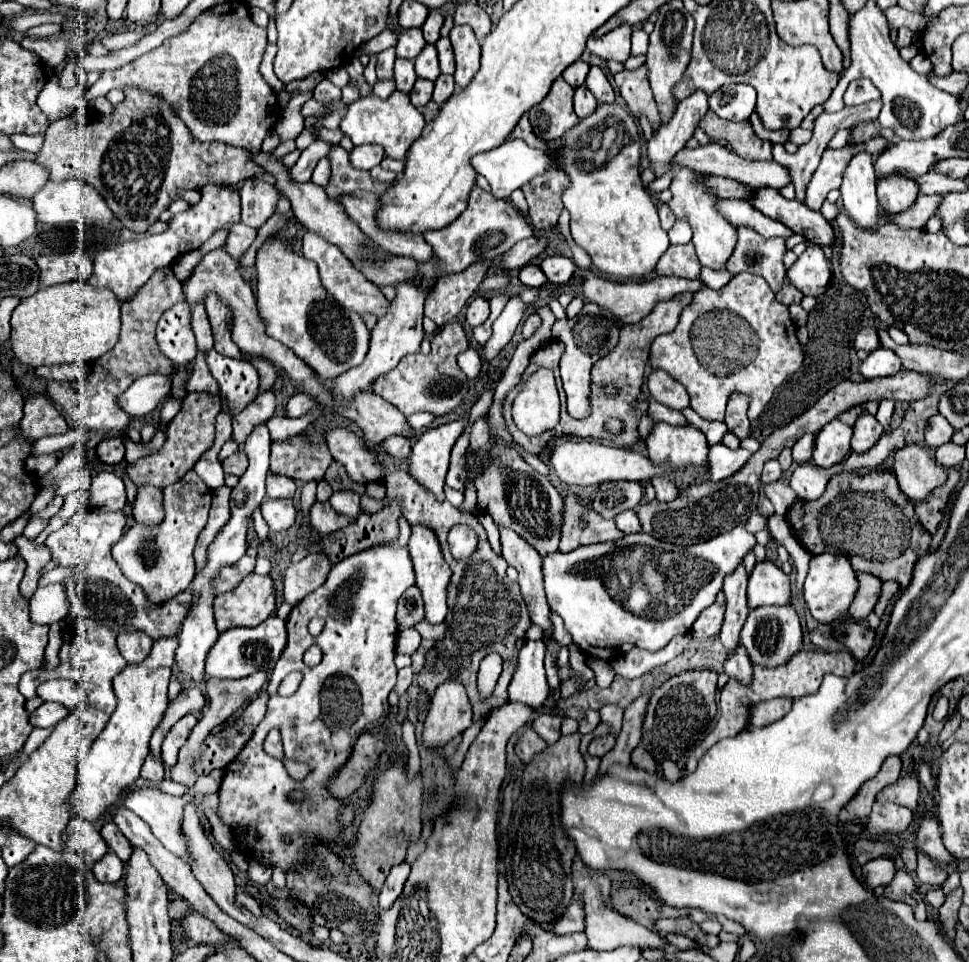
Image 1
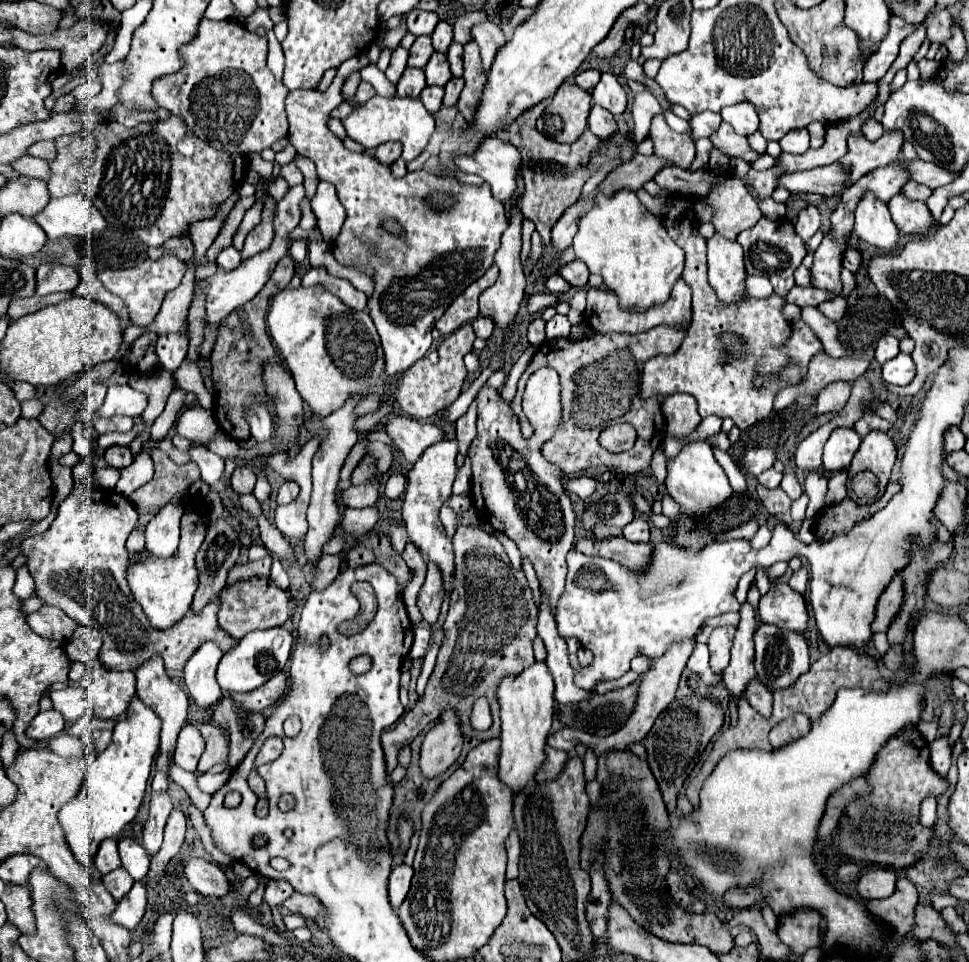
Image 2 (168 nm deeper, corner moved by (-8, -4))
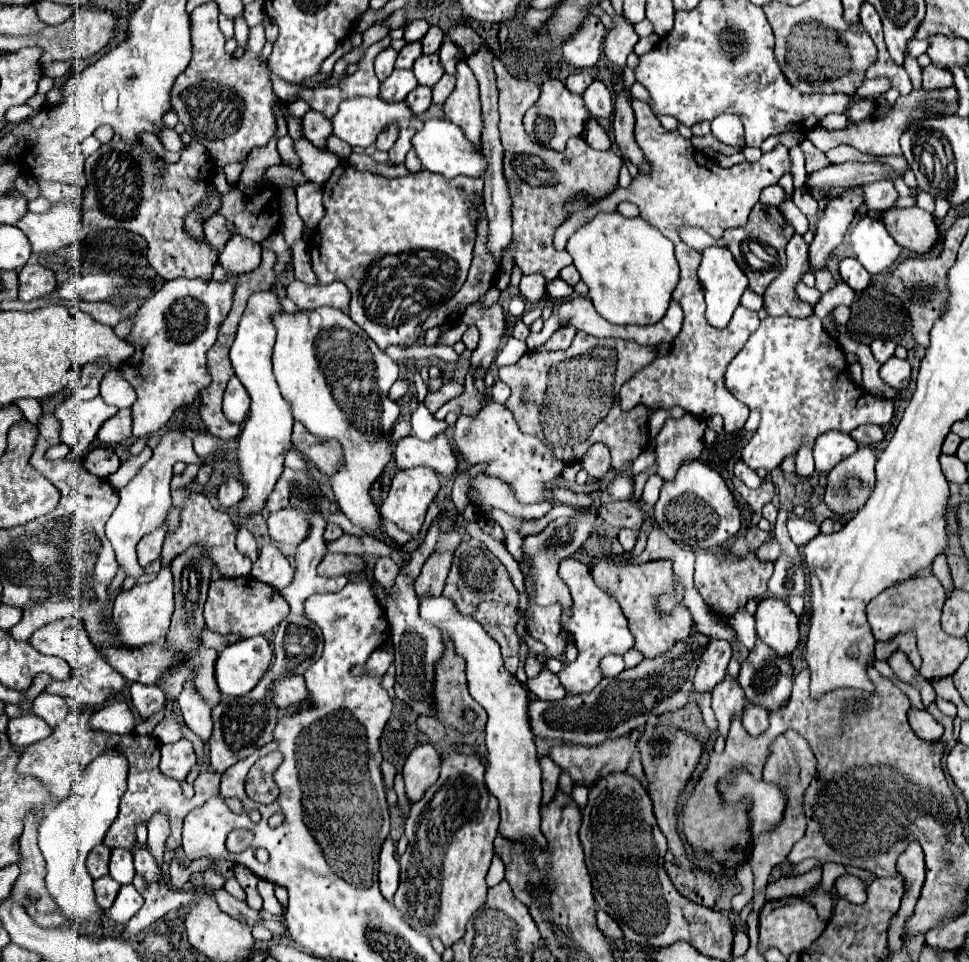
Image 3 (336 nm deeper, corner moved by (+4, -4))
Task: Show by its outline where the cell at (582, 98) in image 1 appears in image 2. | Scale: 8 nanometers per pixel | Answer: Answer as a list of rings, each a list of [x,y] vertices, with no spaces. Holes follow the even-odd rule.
[[[592,106],[588,128],[602,140],[608,140],[618,132],[618,126],[616,126],[612,114],[606,112],[604,108],[598,108],[598,106]]]

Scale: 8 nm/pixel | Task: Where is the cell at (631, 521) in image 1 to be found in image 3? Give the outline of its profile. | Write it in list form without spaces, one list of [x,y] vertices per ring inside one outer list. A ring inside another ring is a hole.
[[[622,528],[622,530],[618,532],[618,542],[622,544],[622,548],[624,548],[626,552],[632,550],[634,544],[636,544],[636,532],[634,532],[634,530],[628,530],[628,528]]]

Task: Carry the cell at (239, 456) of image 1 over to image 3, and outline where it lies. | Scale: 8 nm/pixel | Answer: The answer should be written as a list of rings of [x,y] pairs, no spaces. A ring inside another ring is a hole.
[[[228,478],[218,488],[218,500],[220,500],[220,504],[224,508],[236,506],[242,498],[244,498],[244,486],[242,486],[242,482],[238,478]]]

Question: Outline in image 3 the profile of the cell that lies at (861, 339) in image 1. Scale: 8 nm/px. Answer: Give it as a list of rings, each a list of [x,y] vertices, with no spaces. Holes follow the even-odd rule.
[[[878,338],[878,340],[874,340],[874,342],[870,344],[870,348],[872,348],[874,358],[876,358],[880,364],[884,364],[884,362],[894,354],[896,344],[894,344],[892,340],[882,340],[882,338]]]

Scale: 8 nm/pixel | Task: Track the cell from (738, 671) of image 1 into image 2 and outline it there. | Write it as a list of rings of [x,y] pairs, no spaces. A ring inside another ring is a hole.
[[[754,680],[754,684],[750,684],[750,688],[746,688],[744,696],[758,714],[762,714],[764,718],[770,718],[770,714],[772,714],[772,692],[768,688],[762,688],[762,684],[758,684],[758,680]]]

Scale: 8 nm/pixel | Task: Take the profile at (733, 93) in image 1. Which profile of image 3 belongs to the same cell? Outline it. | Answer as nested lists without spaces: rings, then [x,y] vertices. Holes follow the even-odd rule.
[[[722,114],[722,116],[716,116],[712,120],[712,134],[724,142],[724,144],[730,144],[730,146],[742,146],[744,142],[744,128],[742,128],[742,120],[740,116],[734,116],[734,114]]]

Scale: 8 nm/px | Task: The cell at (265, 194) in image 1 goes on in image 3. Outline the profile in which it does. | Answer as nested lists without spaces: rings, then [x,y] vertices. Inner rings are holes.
[[[232,236],[220,252],[220,264],[226,272],[252,272],[260,264],[260,244],[254,244],[244,236]]]

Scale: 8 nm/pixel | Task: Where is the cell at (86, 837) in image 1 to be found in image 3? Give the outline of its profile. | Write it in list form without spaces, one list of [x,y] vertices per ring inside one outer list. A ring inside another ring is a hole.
[[[104,844],[96,846],[96,848],[88,854],[88,860],[86,860],[86,866],[88,866],[90,876],[92,876],[94,880],[106,876],[106,874],[108,874],[108,862],[110,862],[110,848],[106,848]]]

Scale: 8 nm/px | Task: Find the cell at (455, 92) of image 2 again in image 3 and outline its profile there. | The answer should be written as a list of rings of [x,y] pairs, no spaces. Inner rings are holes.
[[[444,74],[444,76],[436,82],[436,86],[432,88],[432,90],[434,90],[432,102],[434,102],[434,104],[444,104],[446,98],[450,96],[450,92],[454,90],[454,84],[456,84],[456,78],[454,78],[452,74]]]

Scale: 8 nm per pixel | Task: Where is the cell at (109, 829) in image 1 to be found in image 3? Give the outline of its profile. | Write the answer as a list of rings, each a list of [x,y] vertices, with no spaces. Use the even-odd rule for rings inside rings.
[[[114,848],[110,858],[110,876],[118,884],[130,884],[134,878],[134,864],[132,864],[132,852],[126,848]]]

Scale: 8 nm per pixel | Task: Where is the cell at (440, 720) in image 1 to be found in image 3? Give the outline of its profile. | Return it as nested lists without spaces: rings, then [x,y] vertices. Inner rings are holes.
[[[420,744],[410,752],[402,770],[410,802],[420,800],[422,794],[438,780],[440,762],[440,754],[432,744]]]

